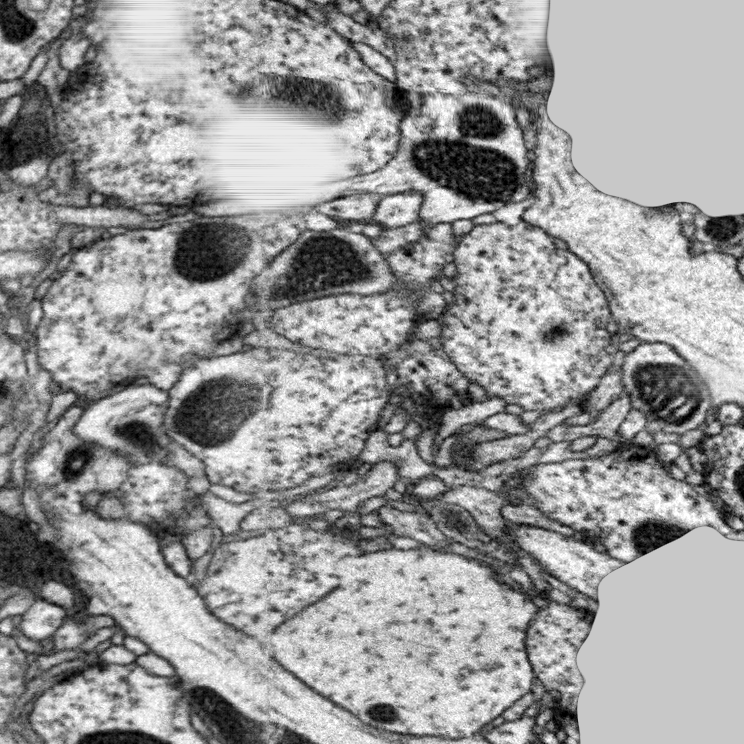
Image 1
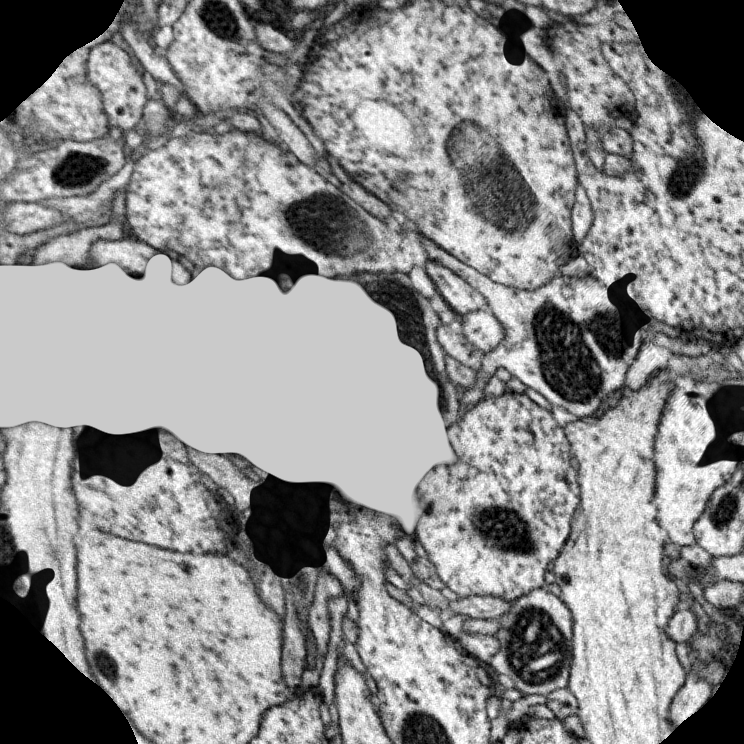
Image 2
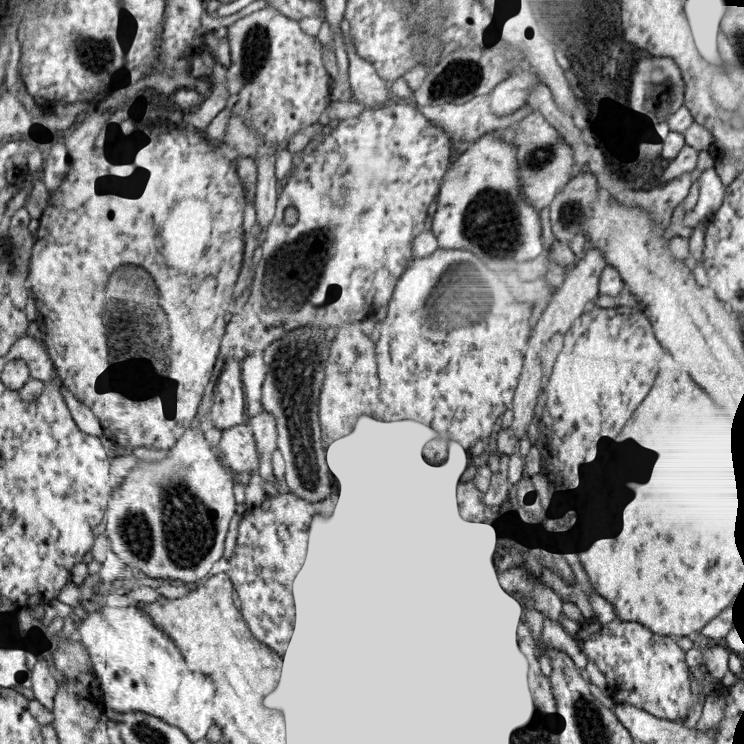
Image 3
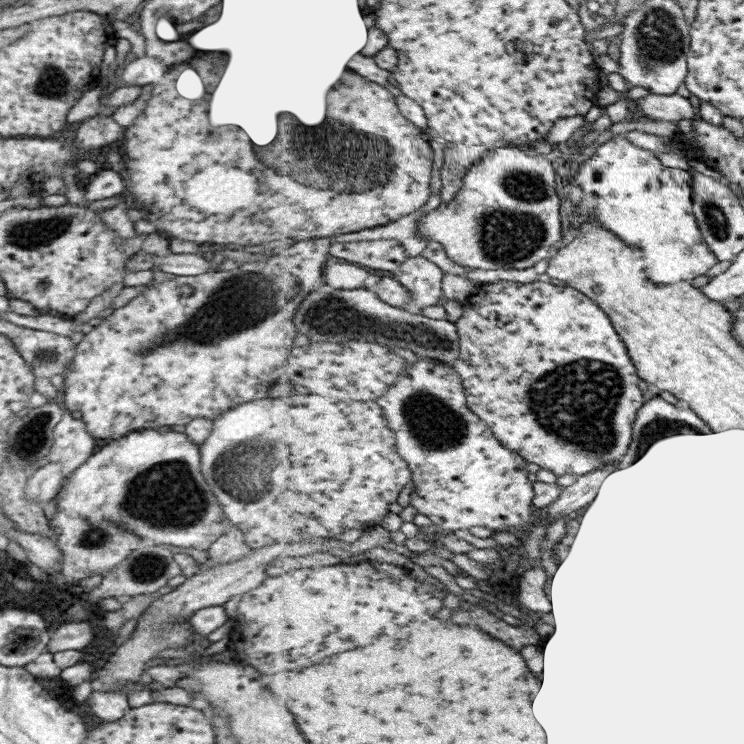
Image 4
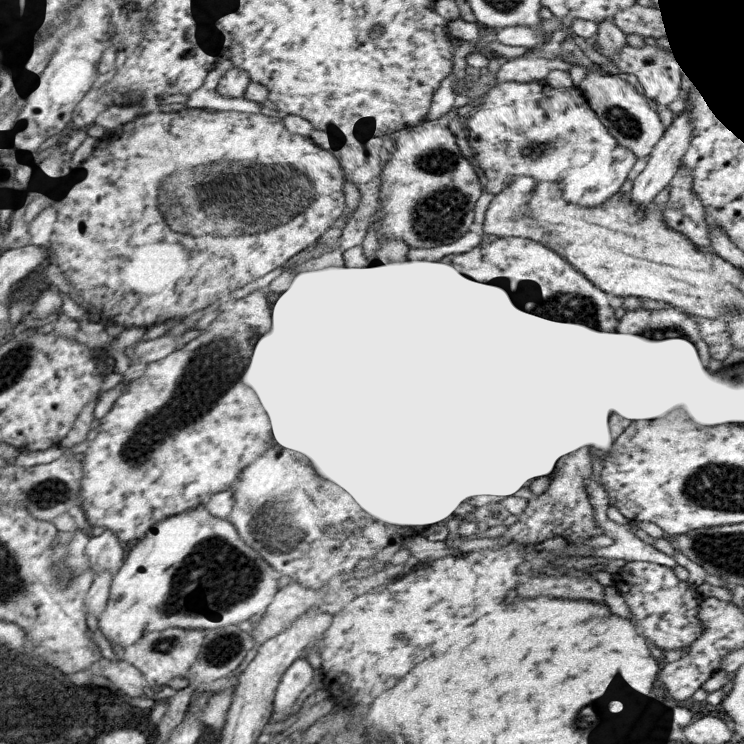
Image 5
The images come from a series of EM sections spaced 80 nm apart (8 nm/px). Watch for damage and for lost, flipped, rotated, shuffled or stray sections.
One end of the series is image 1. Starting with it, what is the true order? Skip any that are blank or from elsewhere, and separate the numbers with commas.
1, 2, 3, 4, 5

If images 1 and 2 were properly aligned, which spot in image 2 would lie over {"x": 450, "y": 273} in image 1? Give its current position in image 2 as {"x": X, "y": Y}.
{"x": 477, "y": 409}

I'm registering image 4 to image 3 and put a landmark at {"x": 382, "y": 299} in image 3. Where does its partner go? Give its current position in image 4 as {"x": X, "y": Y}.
{"x": 253, "y": 392}

